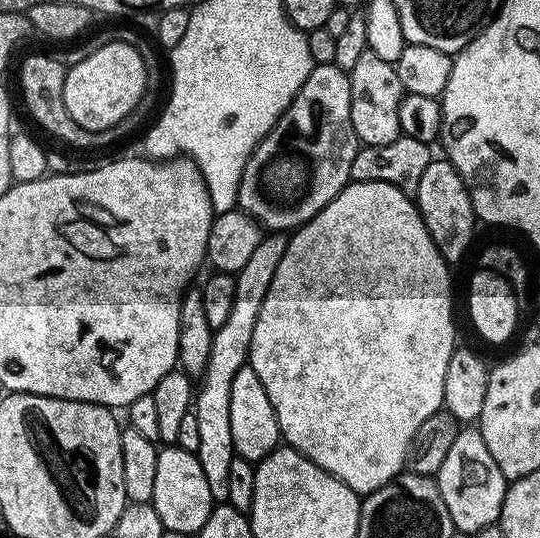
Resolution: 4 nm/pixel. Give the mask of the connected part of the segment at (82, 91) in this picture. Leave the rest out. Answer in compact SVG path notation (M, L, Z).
M126 42L103 44L103 48L66 69L63 104L75 124L88 130L111 130L120 127L120 122L140 104L148 84L145 61L136 46Z

